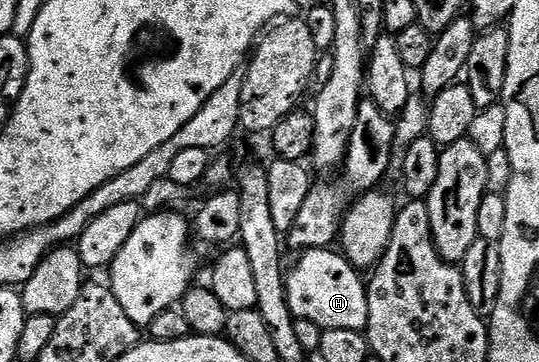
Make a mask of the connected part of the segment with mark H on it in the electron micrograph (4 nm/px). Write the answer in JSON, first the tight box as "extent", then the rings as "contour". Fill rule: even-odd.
{"extent":[287,247,368,330],"contour":[[[316,247],[313,251],[299,256],[296,268],[287,272],[288,304],[292,318],[305,319],[316,329],[368,330],[368,289],[365,280],[360,280],[361,272],[353,267],[343,254],[336,249]]]}

